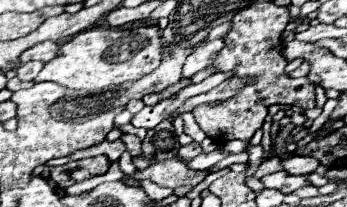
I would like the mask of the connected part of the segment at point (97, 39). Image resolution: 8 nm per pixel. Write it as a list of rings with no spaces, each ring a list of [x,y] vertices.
[[[134,26],[124,30],[110,28],[90,28],[76,34],[62,44],[60,54],[44,64],[42,72],[34,82],[56,82],[70,90],[104,90],[124,82],[134,82],[144,74],[156,70],[162,62],[162,40],[160,28],[152,26]]]

